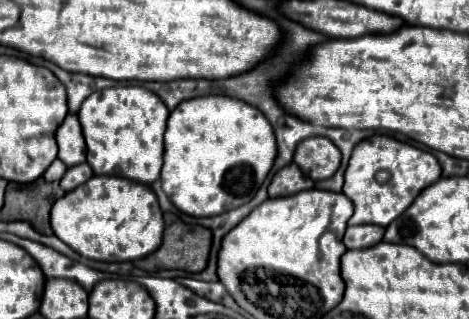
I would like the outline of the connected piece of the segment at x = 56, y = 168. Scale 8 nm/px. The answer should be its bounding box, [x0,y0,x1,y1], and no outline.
[43,158,67,182]

